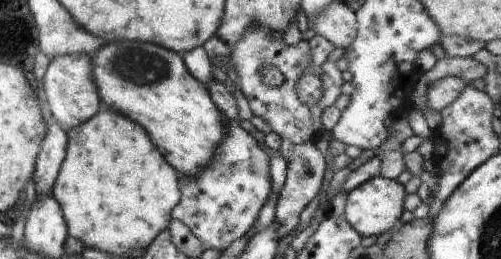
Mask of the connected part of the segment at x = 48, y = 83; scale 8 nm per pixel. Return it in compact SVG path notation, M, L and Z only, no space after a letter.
M88 54L57 56L50 60L43 77L43 87L49 110L63 132L71 132L73 128L91 120L103 108L102 100L97 94L97 86L91 78L91 70L93 66L91 66L91 57Z

